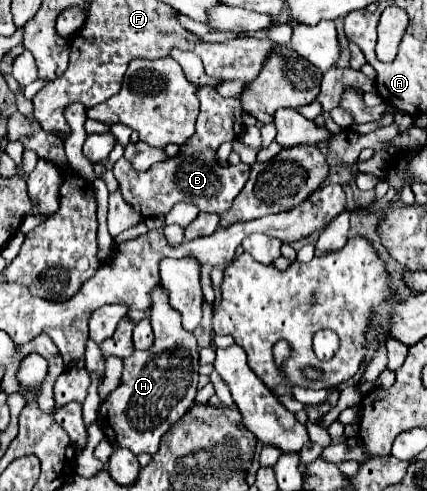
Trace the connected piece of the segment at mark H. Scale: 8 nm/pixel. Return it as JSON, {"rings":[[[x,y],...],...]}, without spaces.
{"rings":[[[157,287],[151,293],[149,321],[155,321],[155,343],[147,351],[135,351],[127,357],[121,385],[101,403],[97,423],[103,429],[109,443],[127,447],[135,455],[157,453],[161,435],[177,423],[195,401],[199,347],[193,333],[181,327],[181,313],[169,305],[169,293],[165,287]]]}

